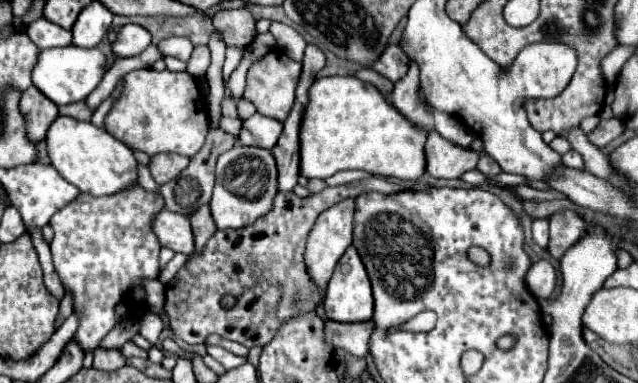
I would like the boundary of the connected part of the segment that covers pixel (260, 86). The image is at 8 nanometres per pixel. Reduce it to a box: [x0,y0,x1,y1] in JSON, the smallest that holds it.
[245,50,301,122]

